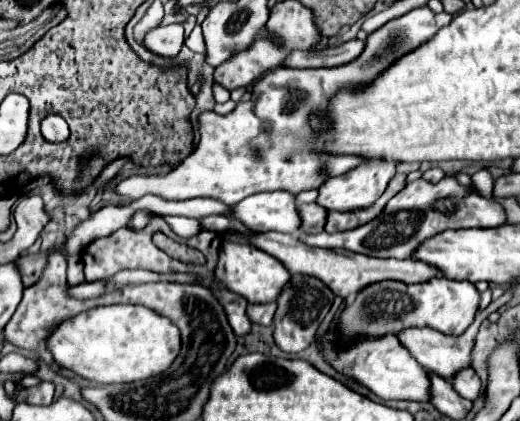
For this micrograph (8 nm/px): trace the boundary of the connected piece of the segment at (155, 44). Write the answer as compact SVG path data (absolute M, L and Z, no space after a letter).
M182 24L159 26L157 30L149 32L145 38L145 46L161 56L175 58L179 54L185 41L185 30Z

